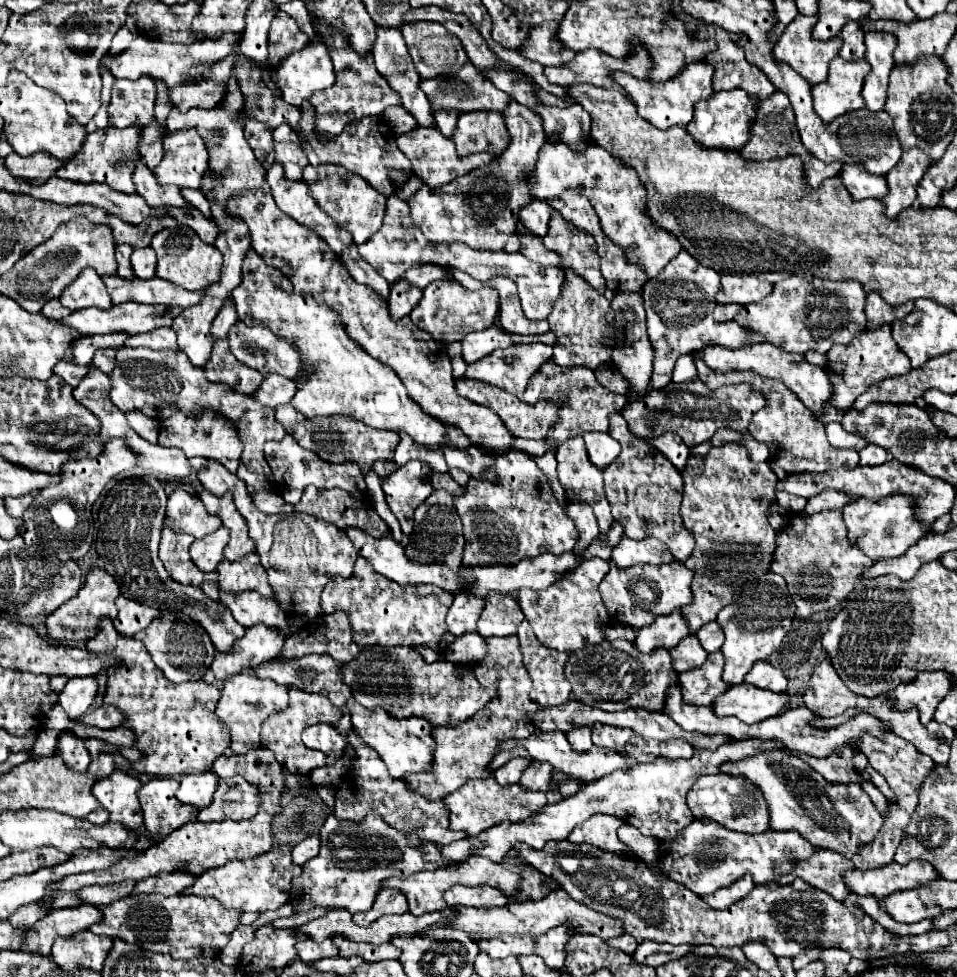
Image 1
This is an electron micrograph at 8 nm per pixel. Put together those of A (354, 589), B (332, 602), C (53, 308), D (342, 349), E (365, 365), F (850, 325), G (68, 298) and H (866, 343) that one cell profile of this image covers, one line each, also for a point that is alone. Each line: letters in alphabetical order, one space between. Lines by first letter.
A B
C
D E
F
G
H

